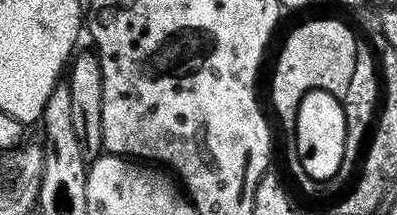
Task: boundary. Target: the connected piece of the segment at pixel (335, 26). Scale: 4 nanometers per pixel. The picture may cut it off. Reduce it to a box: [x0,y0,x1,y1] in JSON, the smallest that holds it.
[270,20,359,133]

